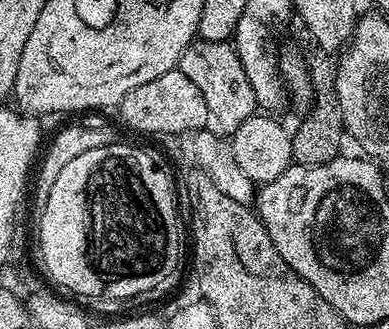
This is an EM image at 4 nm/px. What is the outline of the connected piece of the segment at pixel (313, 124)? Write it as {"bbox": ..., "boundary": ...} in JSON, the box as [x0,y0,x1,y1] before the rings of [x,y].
{"bbox":[292,17,344,166],"boundary":[[[295,17],[292,22],[293,26],[295,40],[302,42],[300,53],[310,73],[310,79],[314,85],[314,93],[318,99],[310,107],[305,117],[303,117],[307,118],[299,124],[298,131],[296,129],[293,131],[292,156],[297,165],[319,166],[320,164],[328,164],[343,153],[342,138],[344,139],[344,127],[342,124],[342,114],[338,110],[337,102],[334,101],[336,66],[332,61],[331,55],[316,44],[316,40],[312,36],[312,32],[308,32],[308,24],[304,24],[304,20]]]}

